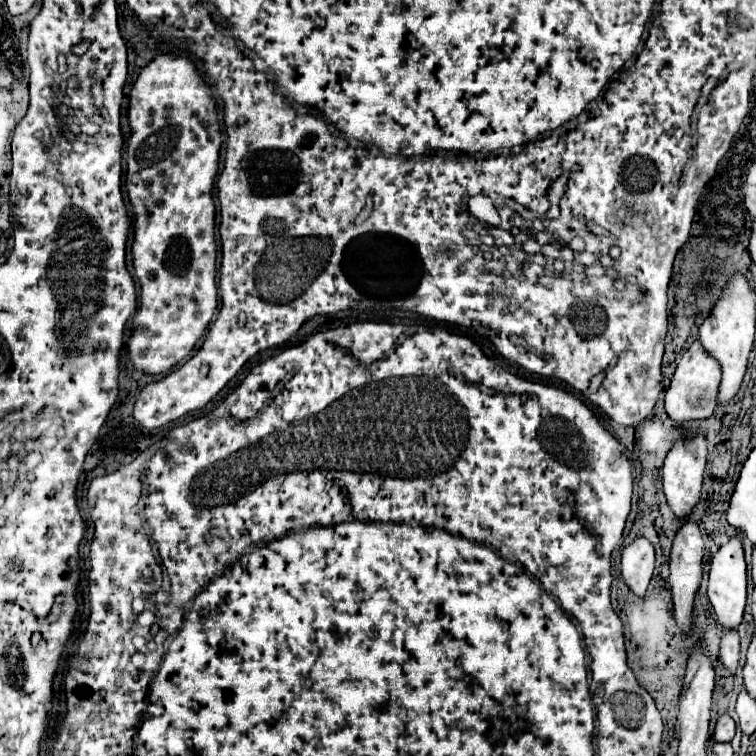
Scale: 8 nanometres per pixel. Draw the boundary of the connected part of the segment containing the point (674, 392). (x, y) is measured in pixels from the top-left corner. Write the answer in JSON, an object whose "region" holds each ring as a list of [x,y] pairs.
{"region":[[[694,341],[690,345],[690,349],[682,355],[676,373],[672,377],[672,383],[666,391],[666,415],[672,421],[684,423],[684,421],[696,421],[696,419],[708,419],[714,409],[716,409],[716,389],[720,385],[720,367],[716,365],[716,361],[712,361],[708,357],[708,353],[704,353],[700,349],[700,341]]]}

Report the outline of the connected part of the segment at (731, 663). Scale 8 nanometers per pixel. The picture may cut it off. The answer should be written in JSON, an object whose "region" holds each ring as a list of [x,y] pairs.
{"region":[[[724,633],[722,643],[720,643],[720,661],[728,671],[736,671],[738,667],[738,659],[740,659],[740,641],[738,641],[738,633]]]}

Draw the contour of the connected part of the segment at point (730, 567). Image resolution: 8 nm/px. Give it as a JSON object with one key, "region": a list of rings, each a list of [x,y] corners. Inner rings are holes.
{"region":[[[732,537],[726,545],[718,549],[710,565],[710,581],[708,581],[708,599],[712,603],[714,615],[724,631],[738,629],[746,605],[746,561],[740,537]]]}

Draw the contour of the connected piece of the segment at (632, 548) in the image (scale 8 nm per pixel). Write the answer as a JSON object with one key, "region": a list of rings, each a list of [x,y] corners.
{"region":[[[634,539],[622,553],[622,579],[638,595],[644,597],[654,573],[654,547],[644,539]]]}

